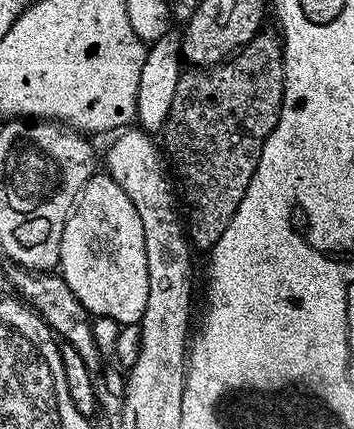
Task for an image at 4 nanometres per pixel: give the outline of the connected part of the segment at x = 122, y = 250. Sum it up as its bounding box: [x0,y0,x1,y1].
[59,174,147,325]

